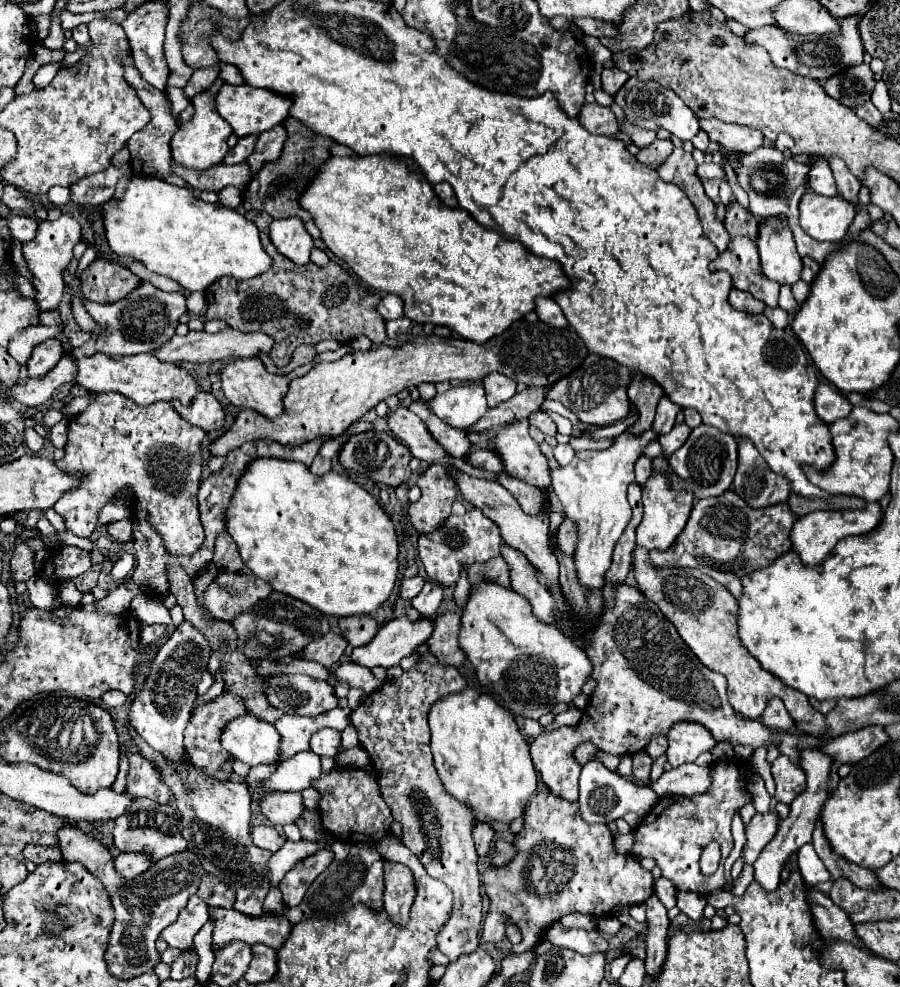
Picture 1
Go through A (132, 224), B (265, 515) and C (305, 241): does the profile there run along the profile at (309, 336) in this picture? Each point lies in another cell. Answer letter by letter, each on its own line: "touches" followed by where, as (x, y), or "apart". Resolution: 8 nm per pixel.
A: touches (263, 249)
B: apart
C: touches (280, 251)

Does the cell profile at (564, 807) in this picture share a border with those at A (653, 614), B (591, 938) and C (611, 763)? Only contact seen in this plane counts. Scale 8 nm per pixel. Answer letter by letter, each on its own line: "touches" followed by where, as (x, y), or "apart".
A: touches (559, 795)
B: touches (548, 929)
C: apart

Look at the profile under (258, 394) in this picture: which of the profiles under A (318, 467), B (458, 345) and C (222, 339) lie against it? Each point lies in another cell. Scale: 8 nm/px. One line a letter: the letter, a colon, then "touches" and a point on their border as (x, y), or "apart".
A: apart
B: touches (264, 415)
C: touches (241, 357)

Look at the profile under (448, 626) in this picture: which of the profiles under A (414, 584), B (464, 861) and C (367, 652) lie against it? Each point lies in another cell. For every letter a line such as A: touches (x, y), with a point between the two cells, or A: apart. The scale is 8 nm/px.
A: apart
B: touches (443, 663)
C: touches (431, 632)

